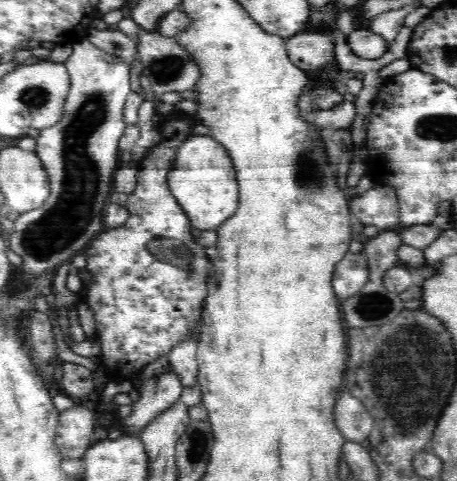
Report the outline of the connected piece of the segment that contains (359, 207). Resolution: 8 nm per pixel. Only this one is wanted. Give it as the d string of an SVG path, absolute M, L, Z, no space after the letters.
M375 186L348 202L353 218L364 225L375 225L379 229L399 229L401 218L396 192L388 186Z

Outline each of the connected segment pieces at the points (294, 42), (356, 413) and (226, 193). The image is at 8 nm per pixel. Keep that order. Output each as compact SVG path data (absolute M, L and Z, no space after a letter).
M303 31L292 35L290 38L285 38L285 43L290 60L304 72L308 73L314 72L326 63L334 62L336 43L332 39L333 37L328 33Z
M346 390L336 398L333 421L345 442L363 445L371 436L375 424L364 405Z
M201 130L184 144L168 183L172 195L184 206L192 225L202 231L215 230L232 218L239 209L240 186L235 160L232 159L229 149L206 130Z

